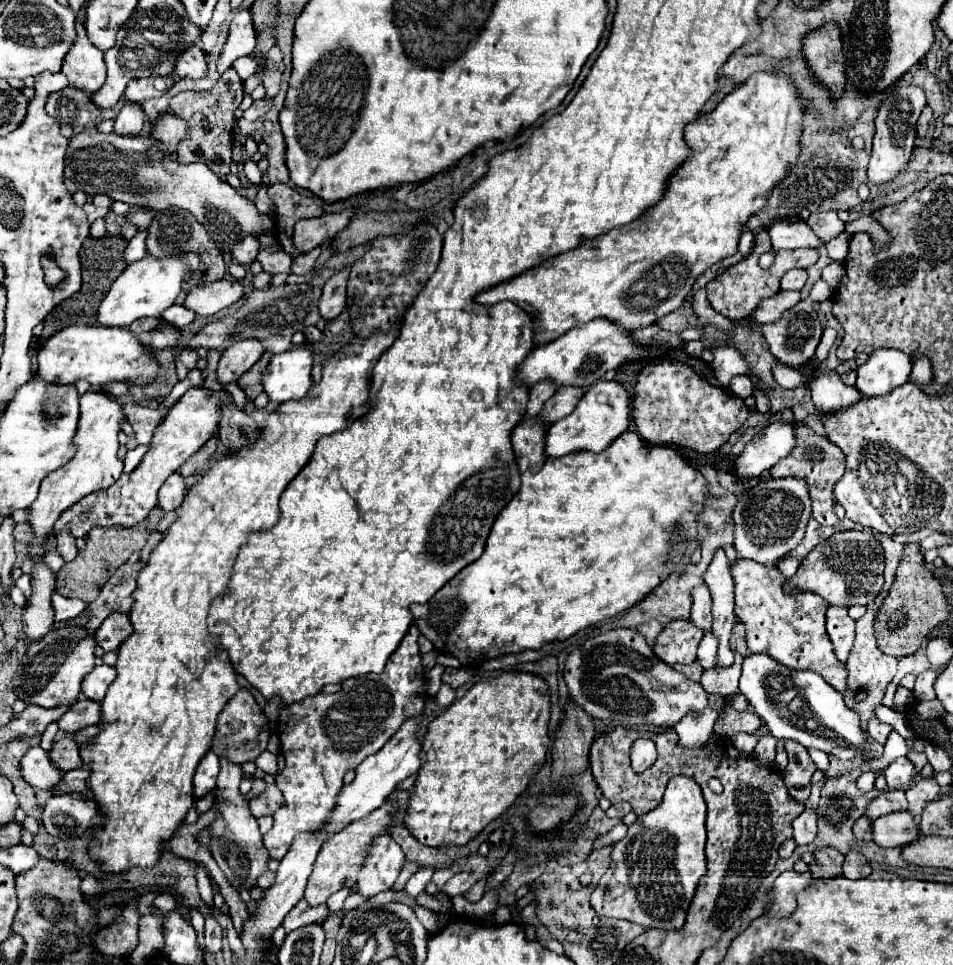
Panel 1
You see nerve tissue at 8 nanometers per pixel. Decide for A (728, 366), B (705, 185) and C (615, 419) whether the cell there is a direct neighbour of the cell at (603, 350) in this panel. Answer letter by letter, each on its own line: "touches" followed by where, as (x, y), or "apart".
A: apart
B: touches (583, 324)
C: touches (592, 385)

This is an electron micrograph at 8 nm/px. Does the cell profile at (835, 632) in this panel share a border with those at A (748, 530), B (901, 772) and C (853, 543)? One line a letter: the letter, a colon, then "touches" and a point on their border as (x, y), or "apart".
A: apart
B: apart
C: touches (838, 605)

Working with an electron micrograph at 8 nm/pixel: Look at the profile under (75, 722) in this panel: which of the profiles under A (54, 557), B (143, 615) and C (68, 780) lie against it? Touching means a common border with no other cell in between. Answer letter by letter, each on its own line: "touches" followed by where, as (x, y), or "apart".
A: apart
B: touches (100, 713)
C: apart

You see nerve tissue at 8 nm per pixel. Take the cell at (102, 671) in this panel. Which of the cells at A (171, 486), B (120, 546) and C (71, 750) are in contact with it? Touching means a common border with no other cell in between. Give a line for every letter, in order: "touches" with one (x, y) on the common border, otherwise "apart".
A: apart
B: apart
C: apart

